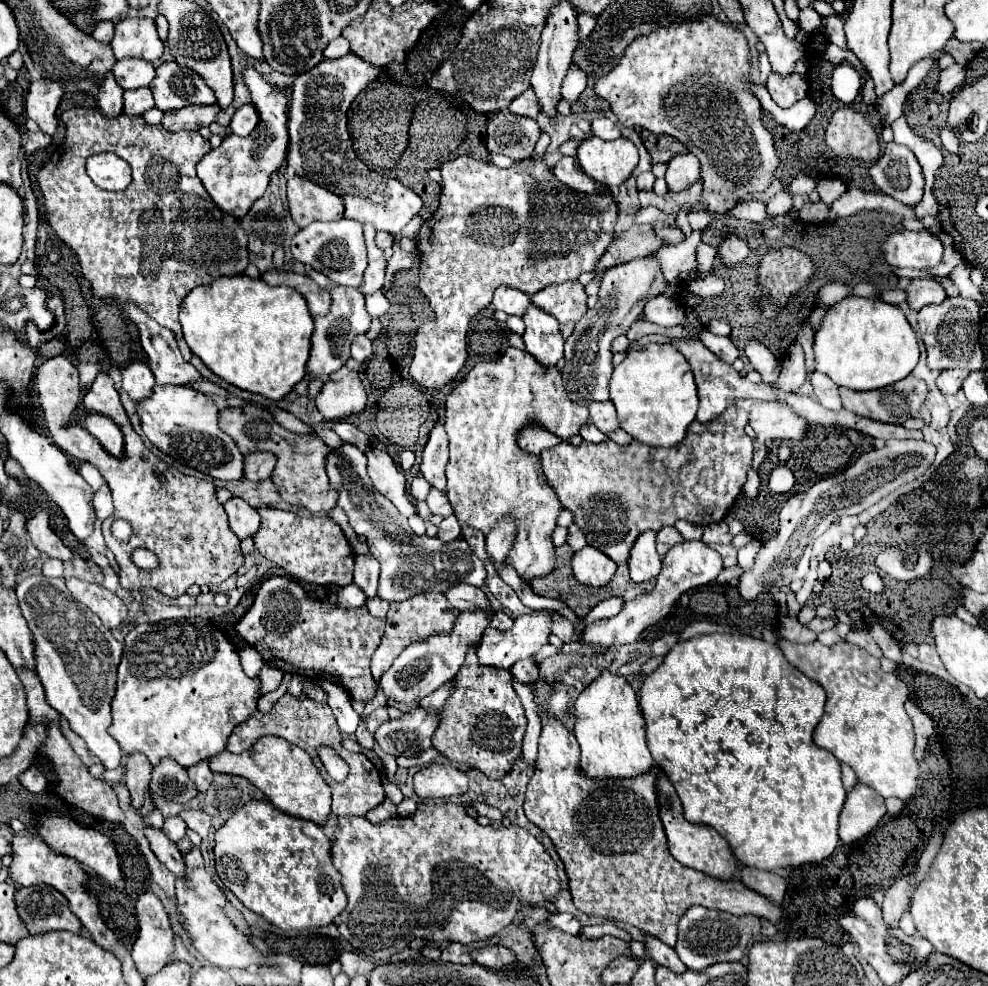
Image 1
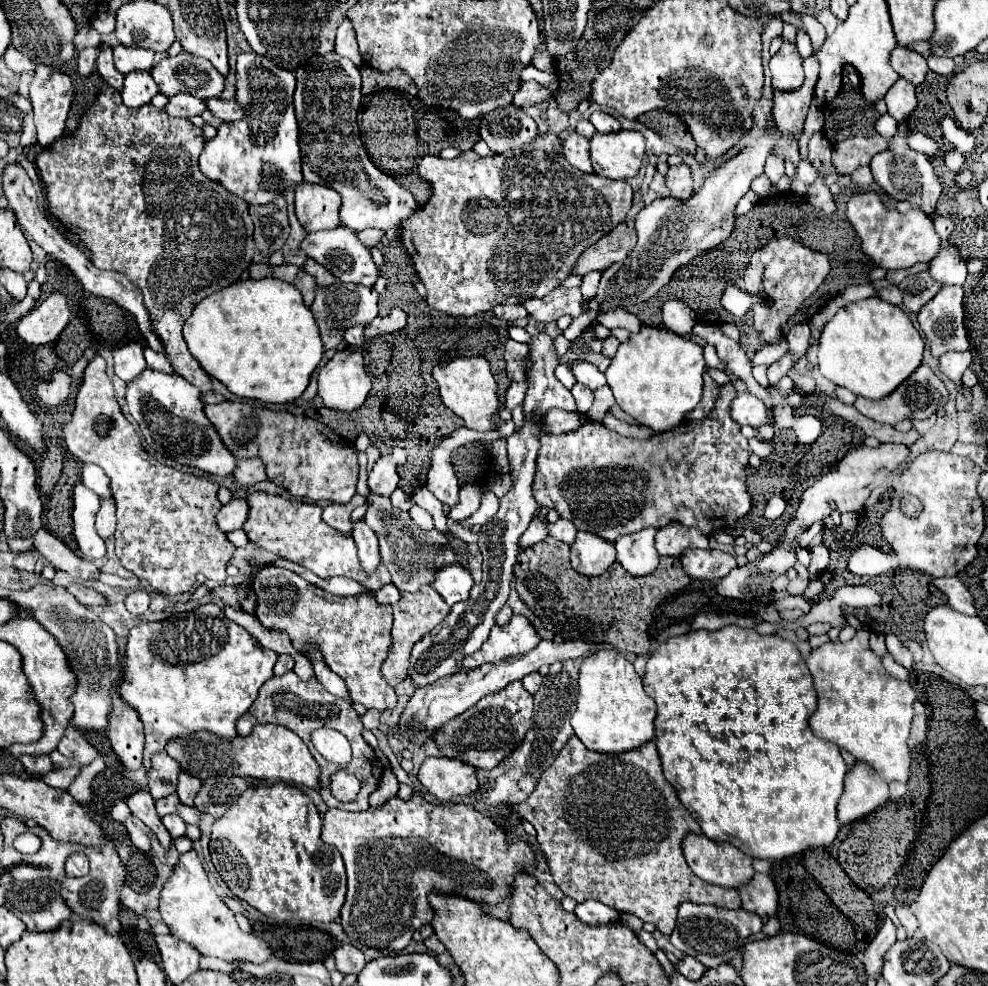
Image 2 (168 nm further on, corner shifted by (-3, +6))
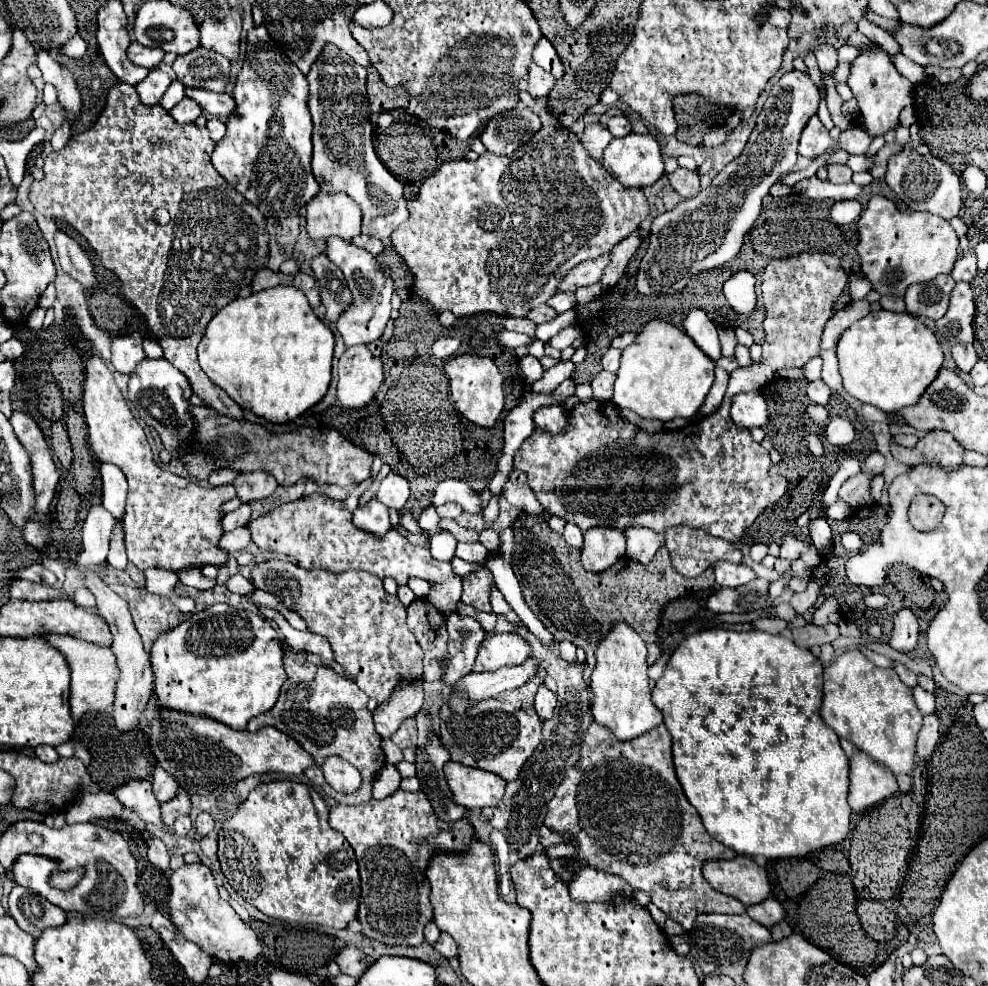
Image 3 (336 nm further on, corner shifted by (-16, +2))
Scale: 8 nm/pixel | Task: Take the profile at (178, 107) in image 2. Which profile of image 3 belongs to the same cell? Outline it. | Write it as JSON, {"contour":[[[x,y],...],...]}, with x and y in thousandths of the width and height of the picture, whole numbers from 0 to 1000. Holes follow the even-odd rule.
{"contour":[[[186,98],[176,111],[172,111],[174,121],[180,123],[180,125],[184,125],[184,127],[186,127],[186,125],[196,125],[202,115],[204,115],[202,106],[200,106],[198,102],[190,100],[190,98]]]}

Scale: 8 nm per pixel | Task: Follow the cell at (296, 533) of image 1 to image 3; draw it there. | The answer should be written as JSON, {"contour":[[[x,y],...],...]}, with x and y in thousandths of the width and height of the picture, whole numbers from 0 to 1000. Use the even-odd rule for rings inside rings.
{"contour":[[[316,500],[296,510],[287,510],[277,518],[253,528],[253,545],[265,559],[277,559],[294,563],[308,577],[334,577],[338,581],[364,577],[385,587],[397,585],[403,593],[411,593],[415,585],[425,585],[437,591],[433,601],[435,614],[441,614],[445,622],[453,624],[462,620],[462,612],[468,603],[468,587],[455,577],[455,571],[441,569],[431,555],[417,553],[401,537],[395,537],[389,545],[377,545],[368,537],[360,537],[354,518],[344,506],[334,506],[326,500]]]}

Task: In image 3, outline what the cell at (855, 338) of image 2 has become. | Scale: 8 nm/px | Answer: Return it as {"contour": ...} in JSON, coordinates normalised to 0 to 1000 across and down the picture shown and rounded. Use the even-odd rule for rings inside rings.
{"contour":[[[895,313],[860,330],[852,338],[846,358],[854,395],[868,407],[893,417],[911,417],[919,411],[927,411],[937,392],[947,384],[955,366],[947,340],[929,322]]]}

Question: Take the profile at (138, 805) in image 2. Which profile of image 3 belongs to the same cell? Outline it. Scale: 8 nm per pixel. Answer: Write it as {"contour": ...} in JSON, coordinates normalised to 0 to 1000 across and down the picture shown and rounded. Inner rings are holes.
{"contour":[[[134,790],[134,792],[113,800],[113,804],[121,810],[121,814],[126,818],[134,820],[146,835],[160,835],[160,837],[164,837],[162,814],[158,812],[158,808],[154,804],[152,792]]]}

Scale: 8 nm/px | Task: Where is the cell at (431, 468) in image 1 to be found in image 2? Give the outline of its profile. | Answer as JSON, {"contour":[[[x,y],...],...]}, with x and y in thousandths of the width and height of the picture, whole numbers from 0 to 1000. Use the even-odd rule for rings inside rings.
{"contour":[[[473,433],[461,435],[456,441],[450,441],[436,457],[436,474],[432,480],[432,494],[436,496],[436,500],[449,511],[454,514],[461,514],[465,510],[465,486],[459,478],[456,472],[456,459],[471,451],[471,449],[479,449],[485,445],[497,445],[497,439],[483,439],[477,437]]]}

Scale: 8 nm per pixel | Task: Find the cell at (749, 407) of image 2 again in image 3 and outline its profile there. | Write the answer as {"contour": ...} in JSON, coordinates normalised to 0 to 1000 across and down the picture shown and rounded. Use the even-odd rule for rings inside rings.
{"contour":[[[767,397],[743,401],[739,423],[747,433],[755,433],[755,435],[773,433],[773,429],[777,429],[777,417],[775,417],[773,403]]]}

